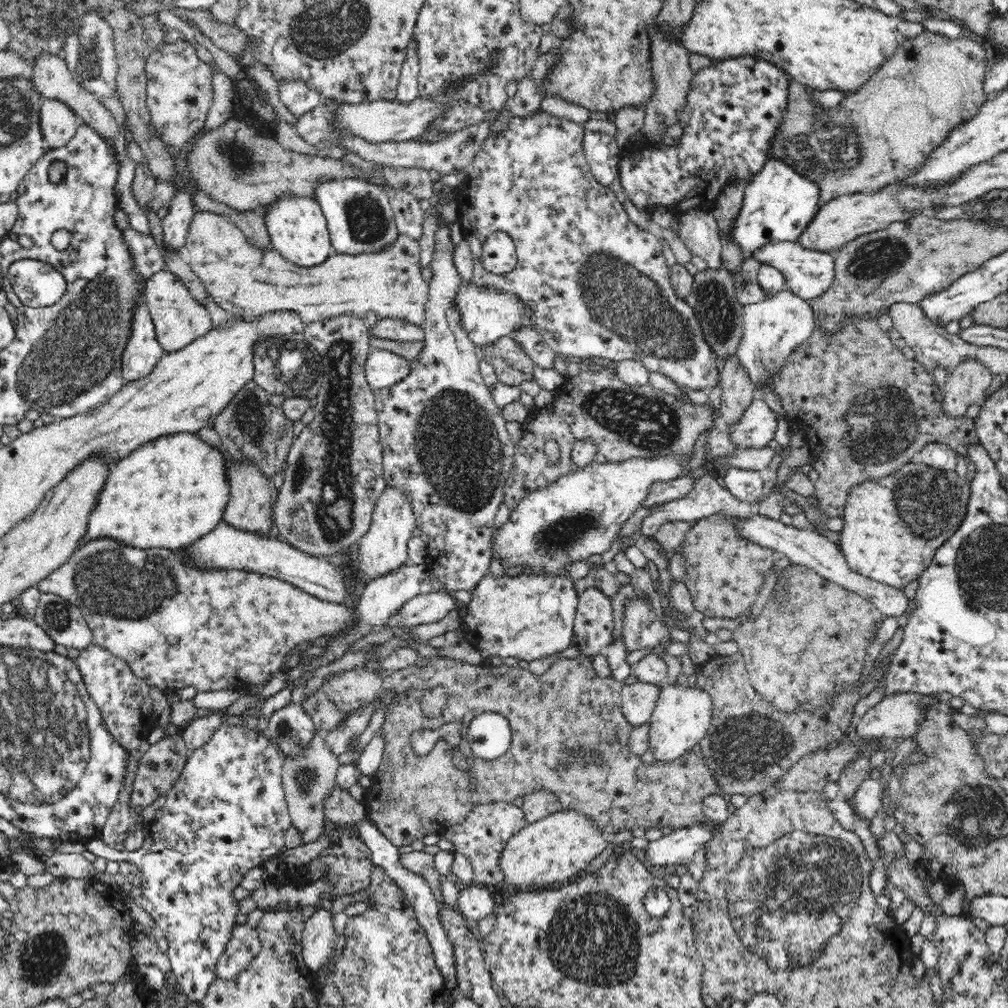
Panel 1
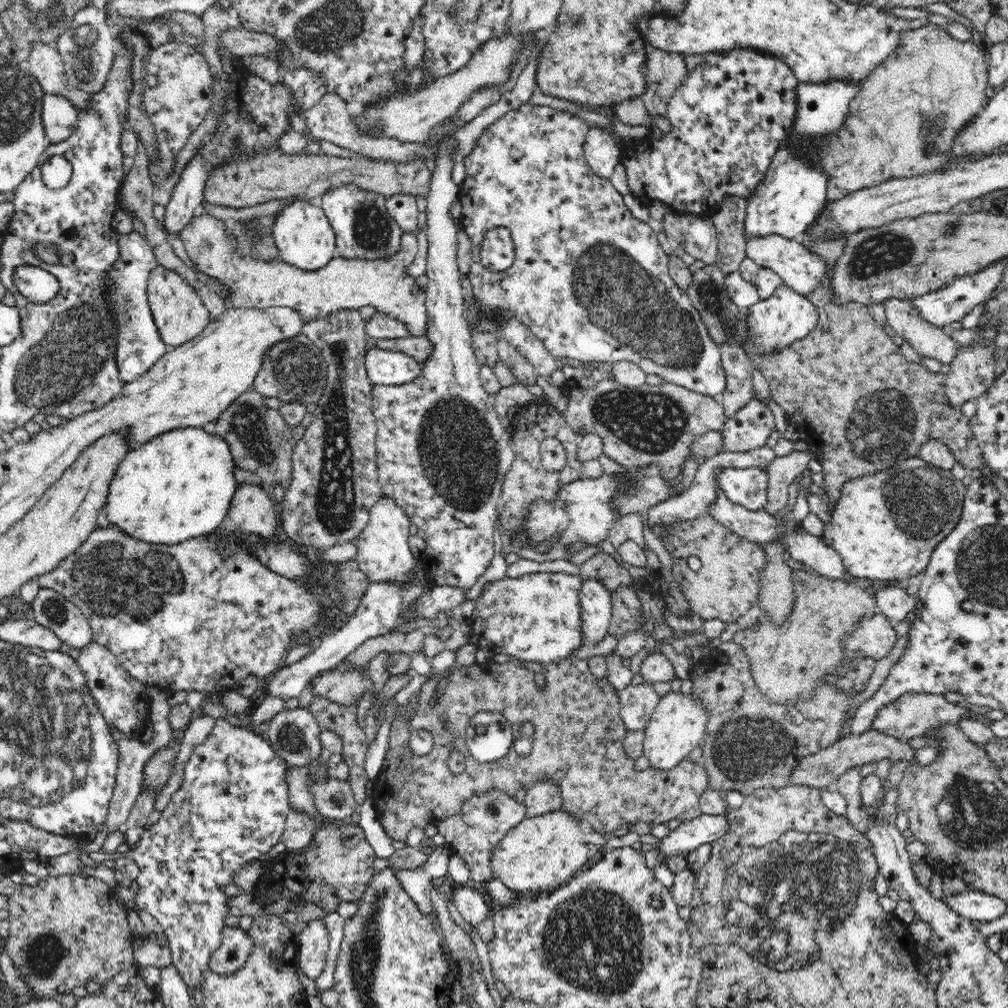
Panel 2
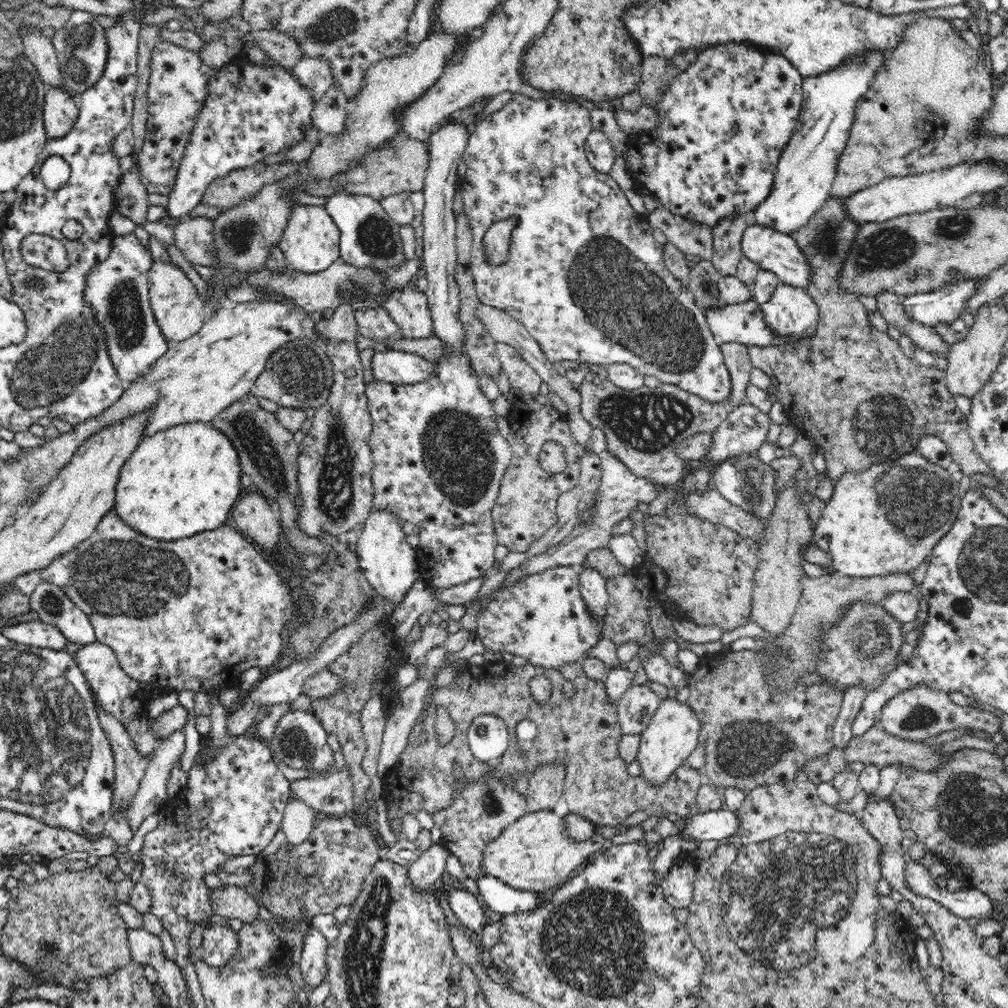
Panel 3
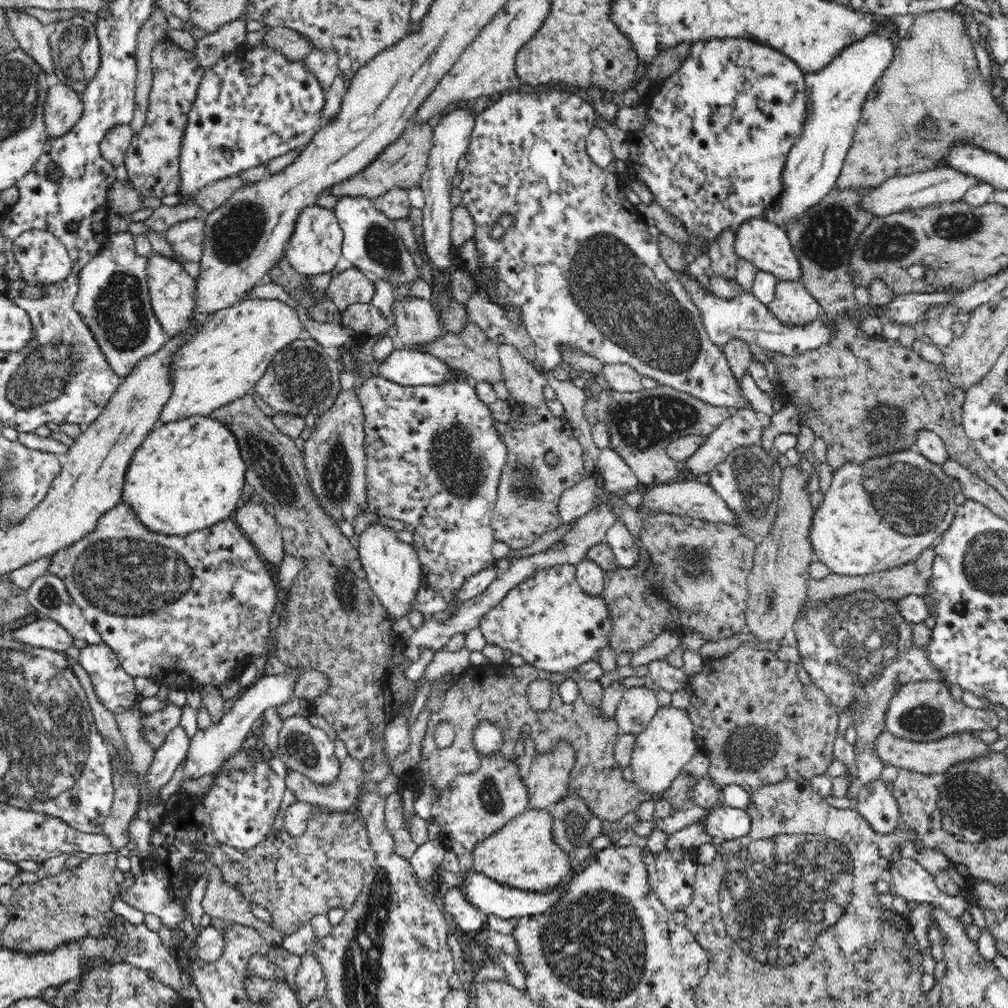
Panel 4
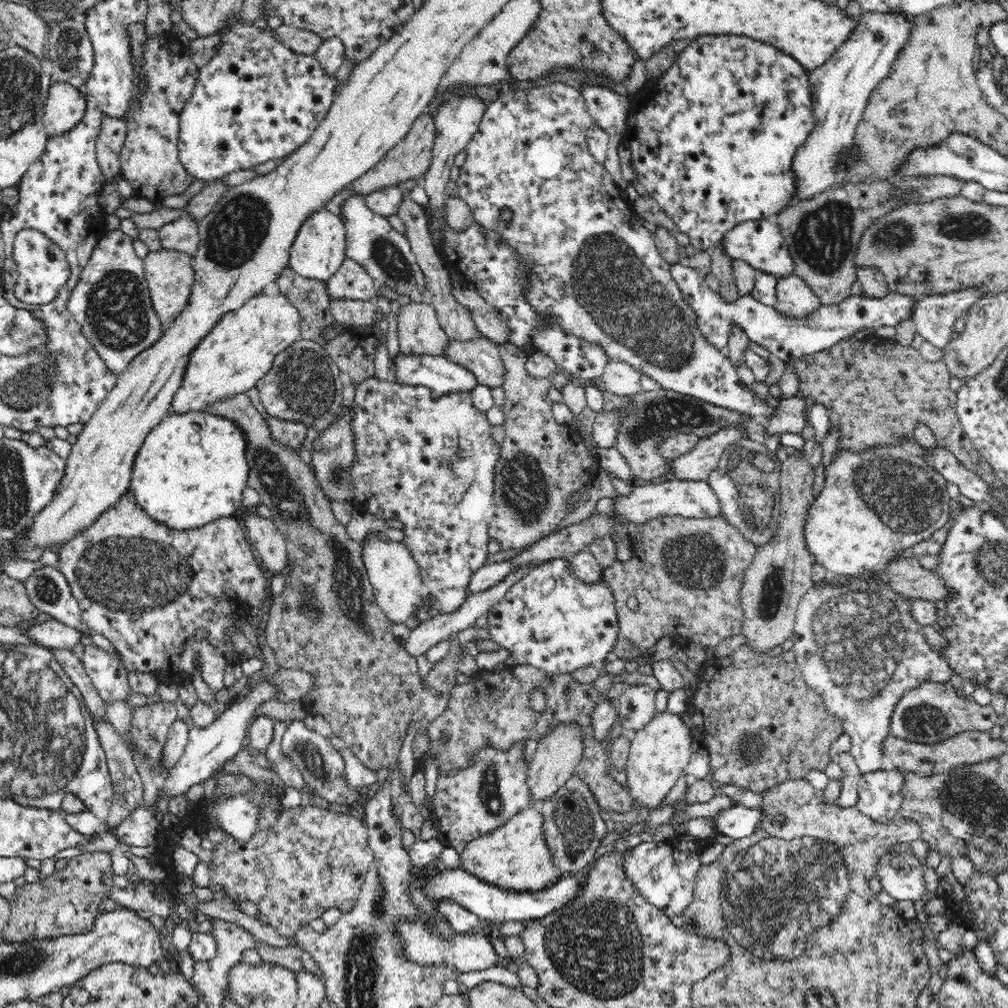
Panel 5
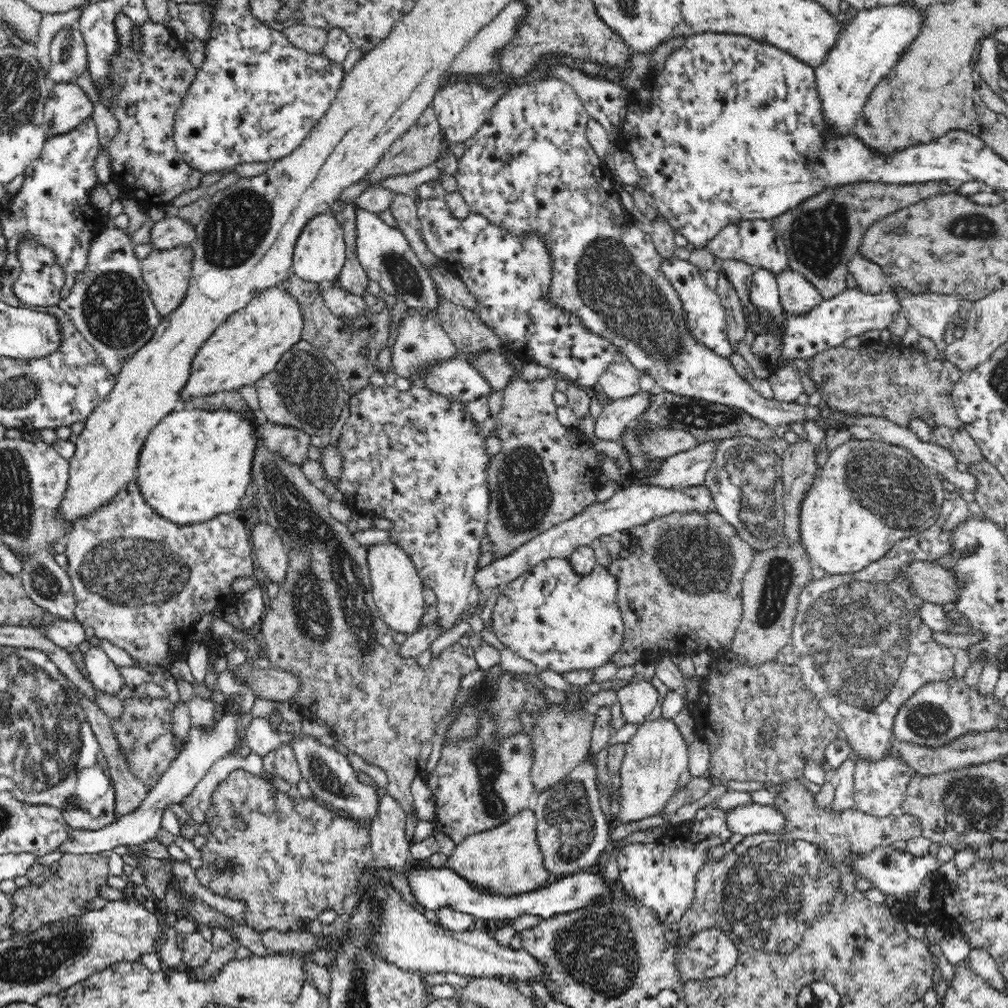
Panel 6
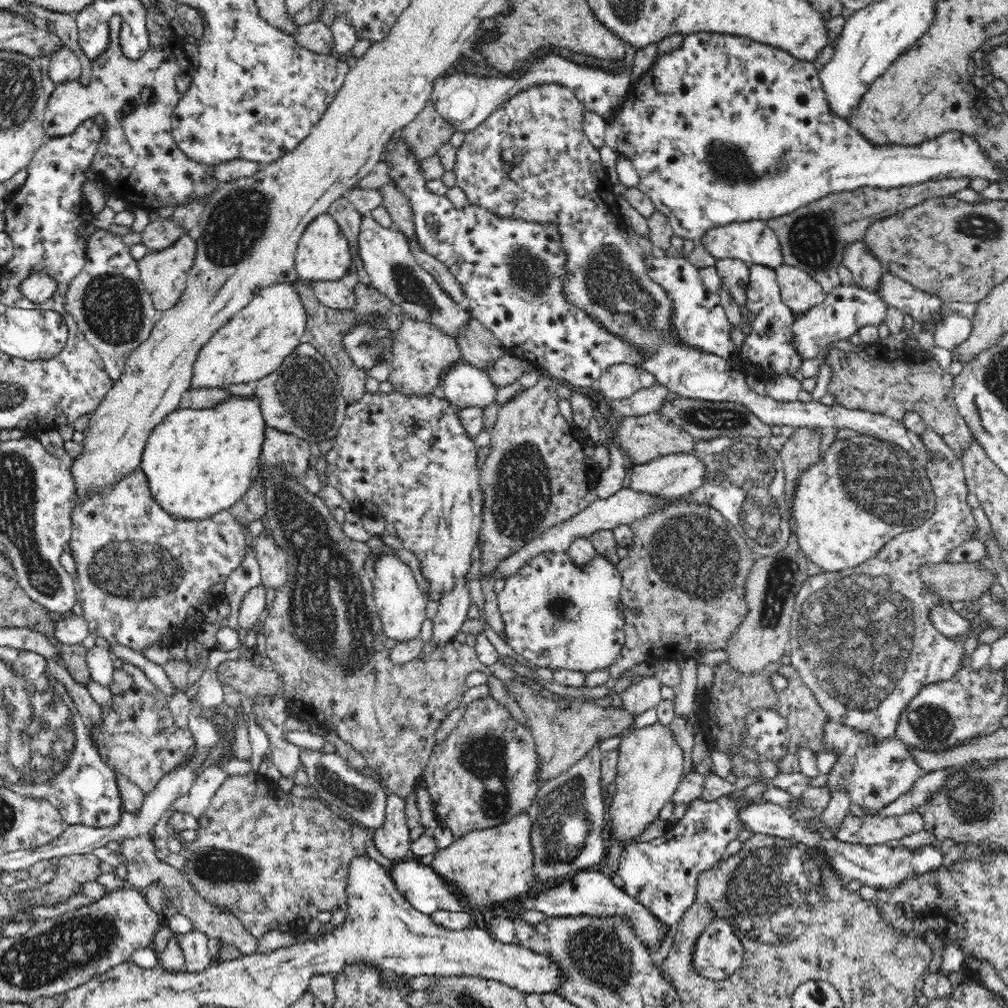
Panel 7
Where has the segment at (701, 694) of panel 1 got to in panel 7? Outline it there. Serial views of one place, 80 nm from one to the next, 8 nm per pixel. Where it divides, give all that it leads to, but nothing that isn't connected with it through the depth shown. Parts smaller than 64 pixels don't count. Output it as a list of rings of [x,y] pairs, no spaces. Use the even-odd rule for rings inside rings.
[[[657,721],[629,731],[620,742],[616,794],[607,805],[610,839],[613,843],[640,836],[642,830],[658,818],[666,802],[671,802],[684,776],[684,751],[670,725]]]

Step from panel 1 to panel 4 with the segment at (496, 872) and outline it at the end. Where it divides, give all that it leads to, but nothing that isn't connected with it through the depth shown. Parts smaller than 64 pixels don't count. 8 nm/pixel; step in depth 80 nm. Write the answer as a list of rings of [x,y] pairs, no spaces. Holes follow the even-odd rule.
[[[501,751],[481,756],[477,771],[458,774],[431,806],[431,821],[441,826],[440,843],[456,854],[461,873],[474,874],[474,850],[486,838],[506,826],[515,816],[529,808],[526,785],[518,775],[517,761],[508,762]]]

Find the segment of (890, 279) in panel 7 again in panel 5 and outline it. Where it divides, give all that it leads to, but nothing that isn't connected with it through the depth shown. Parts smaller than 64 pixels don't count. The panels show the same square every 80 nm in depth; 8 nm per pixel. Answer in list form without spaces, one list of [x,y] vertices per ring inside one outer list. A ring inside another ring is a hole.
[[[977,286],[945,295],[923,295],[915,304],[912,320],[917,333],[943,349],[952,339],[952,326],[986,293]]]

